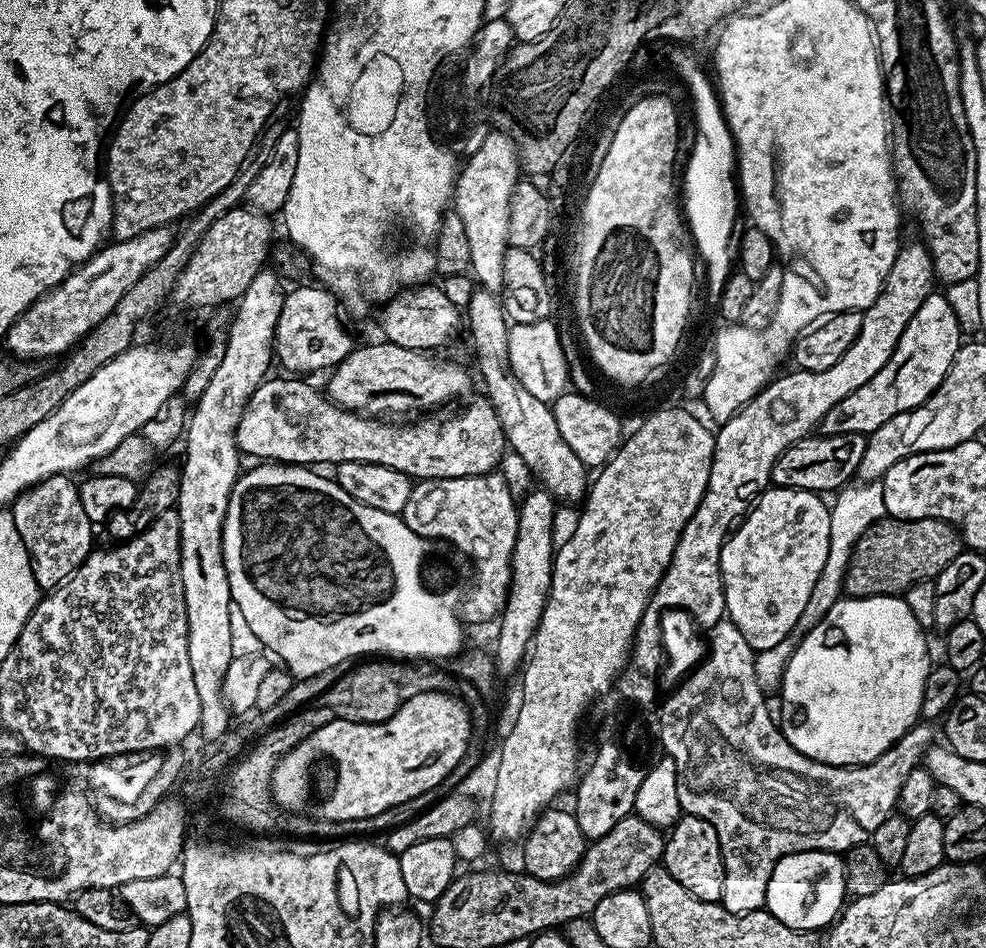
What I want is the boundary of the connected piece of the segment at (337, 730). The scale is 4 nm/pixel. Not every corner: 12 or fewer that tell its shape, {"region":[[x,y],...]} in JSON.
{"region":[[469,705],[334,720],[273,769],[288,812],[361,820],[441,787]]}

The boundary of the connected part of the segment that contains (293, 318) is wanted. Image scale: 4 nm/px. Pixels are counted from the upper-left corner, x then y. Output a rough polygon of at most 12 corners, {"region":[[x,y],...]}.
{"region":[[325,287],[285,295],[274,356],[292,374],[331,370],[353,350]]}

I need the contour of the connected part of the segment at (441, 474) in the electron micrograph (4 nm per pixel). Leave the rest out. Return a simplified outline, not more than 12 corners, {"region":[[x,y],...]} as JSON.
{"region":[[304,378],[265,379],[236,431],[277,464],[390,466],[413,481],[493,471],[498,414],[361,416]]}

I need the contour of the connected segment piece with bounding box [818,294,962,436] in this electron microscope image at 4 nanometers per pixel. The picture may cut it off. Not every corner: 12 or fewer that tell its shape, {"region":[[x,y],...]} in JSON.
{"region":[[944,294],[819,435],[871,434],[938,390],[962,343]]}

